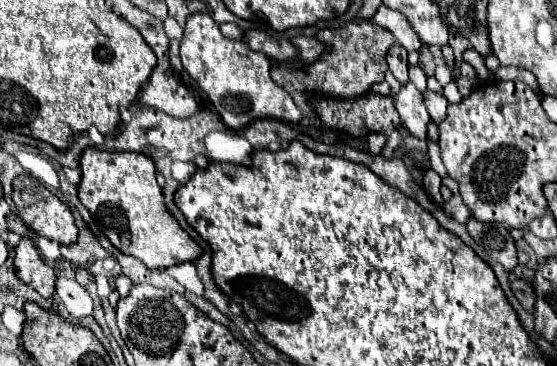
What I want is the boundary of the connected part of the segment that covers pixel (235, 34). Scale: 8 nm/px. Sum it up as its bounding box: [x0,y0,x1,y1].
[219,23,244,40]

